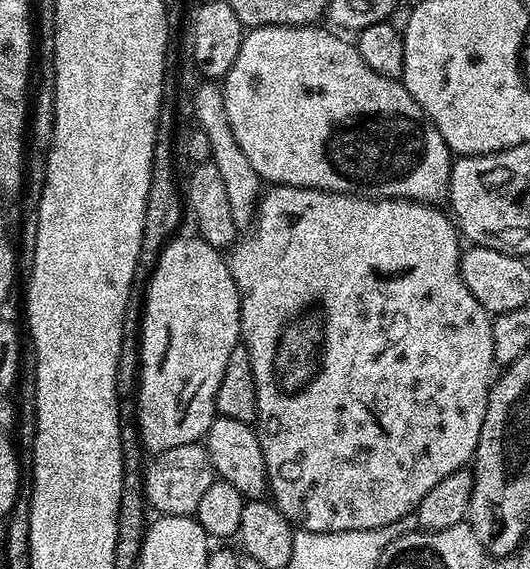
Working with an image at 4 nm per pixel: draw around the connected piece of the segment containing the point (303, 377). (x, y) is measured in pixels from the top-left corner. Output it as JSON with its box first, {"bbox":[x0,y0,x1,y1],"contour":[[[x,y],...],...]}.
{"bbox":[229,185,497,532],"contour":[[[272,185],[272,186],[271,186],[271,187],[270,187],[270,189],[268,189],[268,190],[271,190],[271,191],[269,191],[269,192],[268,192],[268,194],[267,194],[267,191],[266,191],[266,193],[264,193],[264,194],[263,194],[263,195],[262,195],[262,197],[260,197],[260,199],[259,199],[259,208],[258,208],[258,211],[257,211],[257,213],[256,213],[256,215],[255,215],[255,221],[254,221],[254,223],[253,223],[253,225],[252,225],[252,226],[251,226],[251,227],[250,227],[250,230],[249,230],[249,232],[247,232],[247,233],[251,233],[251,234],[247,234],[247,235],[245,235],[245,236],[244,236],[244,238],[243,238],[243,235],[242,235],[242,237],[240,237],[240,238],[239,238],[239,239],[238,239],[238,241],[236,241],[236,242],[235,242],[235,243],[234,243],[234,245],[232,245],[232,246],[231,246],[231,247],[230,247],[230,250],[229,250],[229,265],[230,265],[230,267],[231,267],[231,276],[232,276],[232,278],[233,278],[233,280],[234,280],[234,281],[235,281],[235,284],[236,284],[236,286],[237,286],[237,292],[238,292],[238,293],[239,293],[239,311],[240,311],[240,312],[241,312],[241,328],[240,328],[240,329],[239,329],[239,332],[240,332],[240,335],[241,335],[241,342],[242,342],[242,345],[244,345],[244,346],[246,346],[246,348],[247,348],[247,355],[248,355],[248,356],[249,356],[249,364],[250,364],[250,365],[251,365],[251,372],[252,372],[252,374],[253,374],[253,384],[254,384],[254,385],[255,385],[255,391],[256,391],[256,392],[257,392],[257,412],[256,412],[256,413],[255,413],[255,421],[254,421],[254,423],[253,423],[253,426],[254,426],[254,429],[255,429],[255,430],[256,430],[256,431],[257,431],[257,433],[258,433],[258,435],[259,435],[259,443],[260,443],[260,444],[261,444],[261,452],[262,452],[262,453],[263,453],[263,459],[264,459],[264,460],[265,460],[265,468],[266,468],[266,469],[267,469],[267,484],[268,484],[268,487],[269,487],[269,498],[270,498],[270,501],[272,501],[272,502],[274,502],[274,504],[275,504],[275,506],[276,506],[276,508],[277,508],[277,509],[278,509],[278,510],[280,510],[280,511],[281,511],[281,513],[282,513],[282,514],[283,514],[283,515],[284,515],[284,516],[286,516],[286,518],[287,518],[287,519],[288,519],[288,520],[289,520],[289,521],[290,521],[290,522],[291,522],[291,525],[292,525],[292,527],[295,527],[295,528],[298,528],[298,529],[300,529],[300,530],[308,530],[308,531],[309,531],[309,532],[345,532],[345,531],[346,531],[346,530],[364,530],[364,529],[365,529],[365,528],[381,528],[381,527],[382,527],[382,526],[384,526],[384,525],[385,525],[385,524],[393,524],[393,523],[394,523],[394,522],[396,522],[396,521],[397,521],[397,520],[401,520],[401,519],[402,519],[402,518],[404,518],[404,516],[406,516],[406,514],[414,514],[414,513],[416,513],[416,511],[418,511],[418,508],[419,508],[419,505],[420,505],[420,504],[421,504],[421,500],[425,500],[425,492],[429,492],[429,488],[433,488],[433,487],[434,487],[434,486],[435,486],[435,485],[436,485],[436,484],[441,484],[441,480],[445,480],[445,476],[449,476],[449,475],[450,475],[450,474],[452,474],[452,473],[453,473],[453,472],[457,472],[457,471],[458,471],[458,470],[462,470],[462,469],[464,469],[464,467],[466,467],[466,466],[467,466],[467,465],[468,465],[468,463],[470,463],[470,462],[471,462],[471,461],[472,461],[472,459],[474,459],[474,456],[475,456],[475,449],[476,449],[476,448],[477,448],[477,440],[478,440],[478,439],[479,439],[479,437],[480,437],[480,436],[481,436],[481,424],[482,424],[482,423],[483,423],[483,421],[484,421],[484,420],[485,420],[485,408],[486,408],[486,407],[487,407],[487,401],[488,401],[488,400],[489,400],[489,392],[490,392],[490,391],[491,391],[491,388],[492,388],[492,385],[493,385],[493,373],[492,373],[492,374],[491,374],[491,369],[493,369],[493,368],[494,368],[494,369],[496,369],[496,366],[497,366],[497,363],[496,363],[496,361],[495,361],[495,353],[494,353],[494,352],[493,352],[493,328],[492,328],[492,327],[491,327],[491,324],[492,324],[492,321],[493,321],[493,318],[492,318],[492,315],[490,315],[490,314],[488,314],[488,313],[487,313],[487,310],[486,310],[486,308],[485,308],[485,307],[483,307],[483,306],[482,306],[482,305],[481,305],[481,304],[477,304],[477,296],[473,296],[473,292],[469,292],[469,288],[465,288],[465,280],[461,280],[461,272],[460,272],[460,271],[459,271],[459,256],[460,256],[460,253],[461,253],[461,245],[460,245],[460,246],[459,246],[459,242],[460,242],[460,243],[461,243],[461,235],[460,235],[460,233],[459,233],[459,231],[458,231],[458,229],[457,229],[457,226],[456,226],[456,223],[455,223],[455,222],[454,222],[454,221],[452,221],[452,219],[451,219],[451,218],[450,218],[450,217],[448,217],[448,215],[447,215],[447,214],[446,214],[446,213],[444,213],[444,214],[445,214],[445,215],[443,215],[443,214],[442,214],[442,212],[441,212],[441,211],[439,211],[439,209],[440,209],[440,207],[439,207],[439,206],[438,206],[438,205],[435,205],[435,204],[428,204],[428,203],[425,203],[425,202],[410,202],[410,200],[409,200],[409,199],[408,199],[408,198],[381,198],[381,199],[377,199],[377,198],[358,198],[358,197],[357,197],[357,196],[356,196],[356,195],[355,195],[355,194],[331,194],[331,193],[329,193],[329,191],[328,191],[328,190],[310,190],[310,189],[309,189],[309,188],[301,188],[301,187],[300,187],[300,186],[277,186],[277,185]]]}

